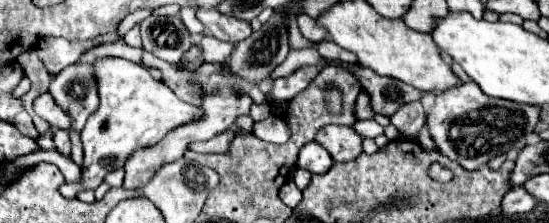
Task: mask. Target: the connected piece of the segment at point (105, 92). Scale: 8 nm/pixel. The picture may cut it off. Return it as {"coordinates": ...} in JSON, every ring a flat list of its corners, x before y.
{"coordinates":[[103,56,93,62,93,76,97,80,99,108,95,116,89,116,81,130,83,142,83,166,77,184,63,184,59,192,65,198,75,198,81,190,95,190,107,172,125,164,129,154,137,148,157,144,171,128,203,116,201,108,195,108,177,98,177,94,163,82,155,80,151,72,139,64,117,56]]}

